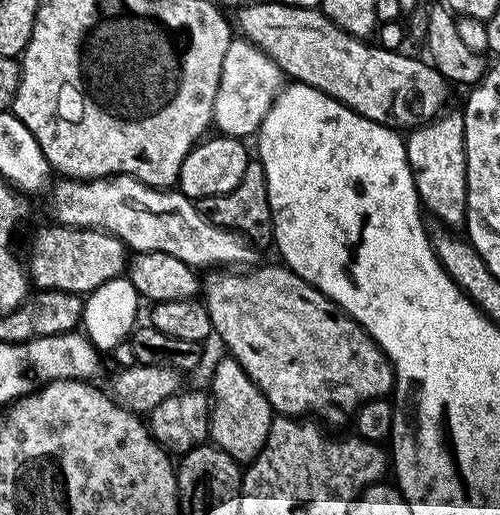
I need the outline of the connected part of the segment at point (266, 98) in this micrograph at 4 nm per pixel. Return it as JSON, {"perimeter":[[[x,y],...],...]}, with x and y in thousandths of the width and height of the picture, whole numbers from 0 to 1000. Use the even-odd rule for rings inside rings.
{"perimeter":[[[486,74],[466,76],[452,97],[452,113],[444,113],[444,144],[436,159],[436,183],[428,190],[424,239],[446,262],[474,268],[496,268],[496,262],[518,258],[520,241],[532,229],[540,206],[552,196],[552,186],[564,169],[564,142],[560,130],[536,111],[522,93],[508,89]]]}

